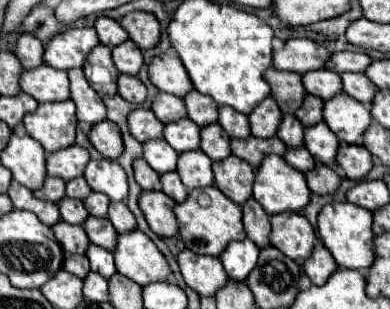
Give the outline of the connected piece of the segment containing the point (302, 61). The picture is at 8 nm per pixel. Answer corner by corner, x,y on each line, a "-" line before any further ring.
290,37
282,49
274,51
272,67
278,71
294,71
294,73
308,73
322,69
330,53
306,37

